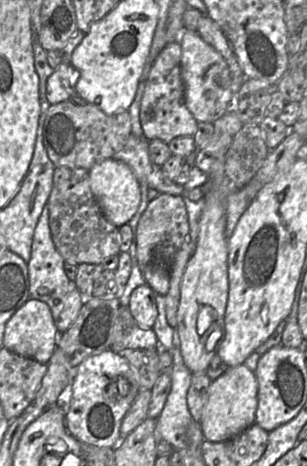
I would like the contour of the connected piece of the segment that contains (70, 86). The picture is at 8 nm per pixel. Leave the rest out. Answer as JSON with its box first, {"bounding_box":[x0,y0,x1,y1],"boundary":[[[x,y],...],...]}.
{"bounding_box":[46,62,79,105],"boundary":[[[61,62],[47,80],[46,96],[49,103],[52,105],[69,100],[76,94],[75,86],[79,78],[79,71],[71,63]]]}

